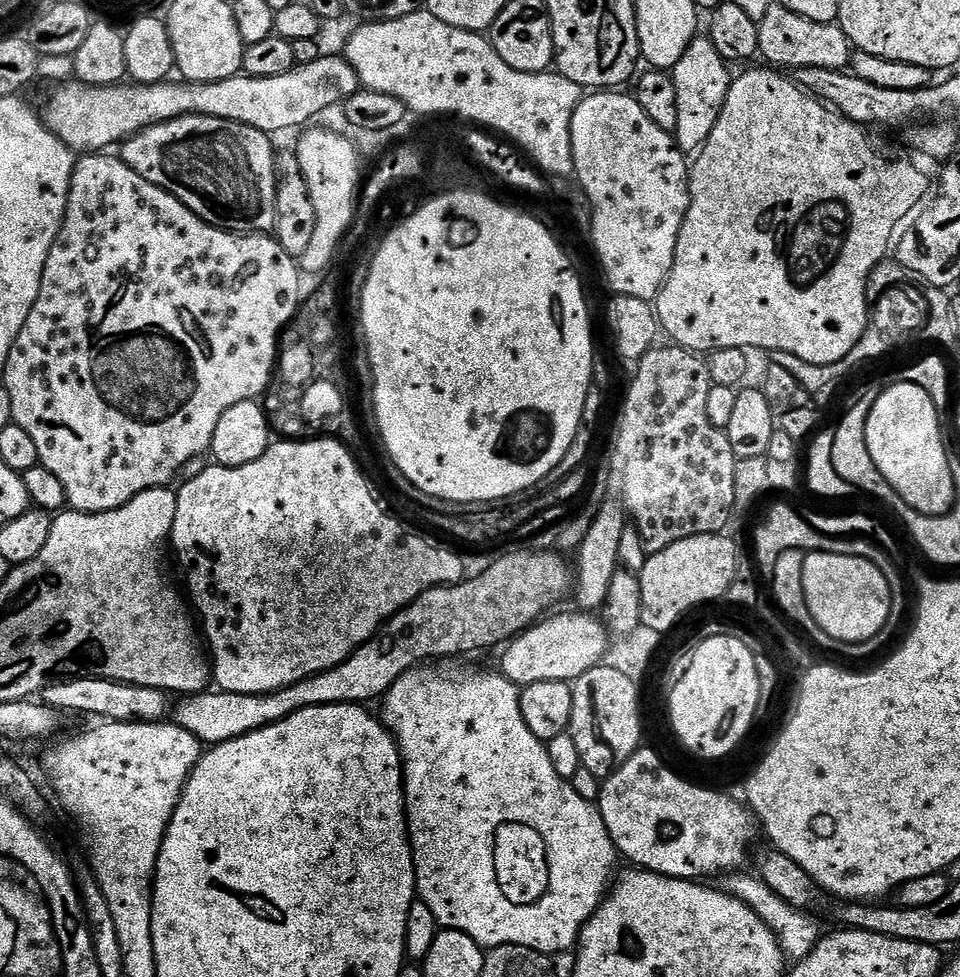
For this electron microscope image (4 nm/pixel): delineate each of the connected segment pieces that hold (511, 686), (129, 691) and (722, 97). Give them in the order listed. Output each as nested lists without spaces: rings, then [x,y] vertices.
[[[417,666],[410,669],[406,674],[402,674],[402,678],[398,678],[398,682],[394,682],[394,686],[382,700],[382,705],[384,704],[382,723],[391,732],[392,737],[396,739],[396,744],[400,747],[400,756],[404,759],[404,798],[408,805],[408,838],[412,842],[412,857],[416,863],[416,891],[419,899],[426,906],[430,906],[430,914],[434,914],[436,923],[441,929],[466,934],[470,938],[474,938],[474,942],[485,950],[491,950],[498,946],[510,946],[511,944],[526,946],[530,950],[545,954],[557,954],[556,952],[564,952],[567,948],[575,949],[580,939],[580,932],[584,929],[584,924],[594,913],[599,911],[609,895],[610,885],[613,883],[612,871],[616,868],[616,860],[618,861],[616,847],[606,830],[606,822],[602,818],[599,807],[593,801],[582,798],[582,794],[578,794],[578,790],[574,790],[571,783],[563,780],[558,774],[558,770],[554,770],[554,762],[550,762],[547,743],[539,740],[534,734],[534,730],[530,730],[530,726],[526,726],[520,705],[522,688],[519,684],[508,680],[500,670],[494,670],[494,672],[456,672],[453,676],[439,676],[432,668],[435,667]]]
[[[87,674],[81,680],[57,679],[48,685],[42,693],[43,703],[56,709],[61,714],[81,712],[84,716],[101,716],[104,722],[118,724],[159,724],[169,715],[169,693],[160,692],[156,688],[143,688],[133,684],[120,684],[117,680],[101,680]]]
[[[697,38],[692,41],[692,45],[688,47],[688,52],[684,57],[670,69],[670,78],[674,82],[674,86],[680,88],[678,90],[678,126],[674,133],[677,144],[702,146],[710,138],[720,120],[720,112],[723,111],[724,104],[727,102],[728,91],[732,89],[734,76],[733,73],[728,73],[728,68],[730,68],[729,61],[724,60],[718,54],[718,50],[710,38]]]

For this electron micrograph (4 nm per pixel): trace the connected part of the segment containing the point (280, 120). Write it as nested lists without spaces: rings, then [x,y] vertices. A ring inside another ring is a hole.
[[[320,54],[318,56],[319,57],[317,58],[317,60],[312,60],[309,62],[309,64],[301,63],[299,66],[290,69],[290,71],[287,72],[286,74],[278,74],[277,76],[250,76],[247,74],[241,74],[238,76],[231,76],[230,78],[226,78],[225,80],[219,80],[218,82],[210,82],[209,84],[194,84],[191,82],[179,82],[180,84],[172,84],[173,82],[165,82],[162,84],[137,84],[135,82],[127,82],[128,84],[116,84],[113,86],[113,88],[107,88],[107,86],[104,84],[79,84],[79,82],[78,82],[79,79],[73,78],[73,79],[68,80],[67,82],[61,83],[59,86],[53,87],[56,89],[53,90],[52,97],[49,98],[48,105],[45,106],[44,112],[42,111],[42,119],[43,119],[44,123],[47,124],[48,129],[50,129],[50,131],[52,131],[52,133],[55,134],[57,136],[57,138],[59,138],[59,140],[63,141],[63,143],[65,145],[67,145],[68,148],[72,149],[72,151],[77,154],[100,154],[100,153],[103,153],[105,150],[111,149],[111,148],[108,148],[111,146],[111,144],[116,144],[116,146],[123,145],[125,140],[129,140],[129,138],[131,138],[131,136],[137,136],[140,132],[143,132],[145,128],[152,128],[155,126],[155,124],[165,124],[166,122],[170,122],[171,120],[177,120],[178,118],[182,118],[183,116],[209,116],[210,118],[222,118],[223,120],[229,120],[230,122],[238,122],[239,124],[245,124],[246,126],[254,126],[254,130],[262,130],[263,132],[267,132],[269,134],[277,134],[276,132],[288,132],[291,130],[291,128],[300,128],[301,127],[300,129],[303,129],[305,126],[308,126],[308,125],[303,126],[303,124],[308,124],[311,122],[312,119],[315,118],[315,116],[322,115],[323,112],[327,110],[327,108],[332,108],[335,106],[335,104],[342,103],[343,100],[351,101],[353,99],[353,97],[355,97],[356,93],[361,91],[361,88],[362,88],[362,85],[360,83],[360,78],[359,78],[358,74],[356,73],[354,66],[352,66],[348,60],[345,60],[343,55],[328,56],[325,54]]]

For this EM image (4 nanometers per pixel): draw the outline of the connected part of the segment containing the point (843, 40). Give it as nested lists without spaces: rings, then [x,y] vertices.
[[[778,2],[773,3],[766,18],[762,18],[758,23],[760,25],[759,55],[765,56],[769,60],[765,61],[777,69],[844,70],[849,67],[854,49],[847,34],[840,29],[839,23],[810,22],[810,18],[802,18],[790,9],[782,7]]]

